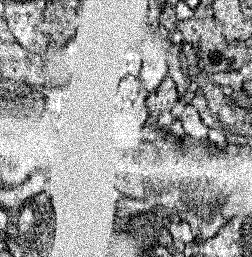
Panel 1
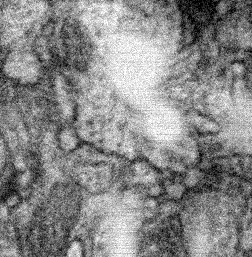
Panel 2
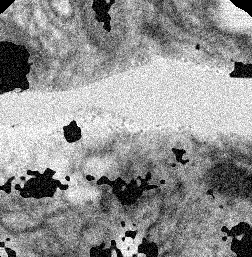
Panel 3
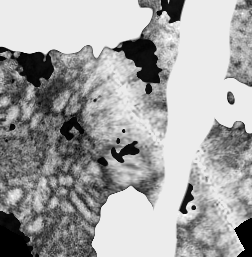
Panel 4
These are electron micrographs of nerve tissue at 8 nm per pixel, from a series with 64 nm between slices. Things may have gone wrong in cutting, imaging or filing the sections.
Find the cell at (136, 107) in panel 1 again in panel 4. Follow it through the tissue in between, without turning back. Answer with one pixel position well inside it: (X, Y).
(157, 38)

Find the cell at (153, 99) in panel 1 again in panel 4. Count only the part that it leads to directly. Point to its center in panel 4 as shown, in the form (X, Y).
(87, 180)

